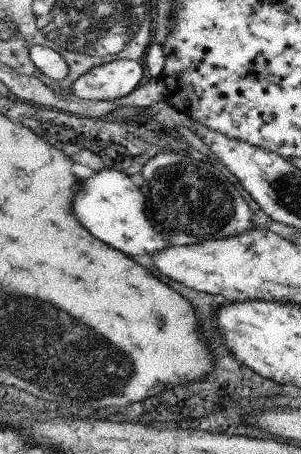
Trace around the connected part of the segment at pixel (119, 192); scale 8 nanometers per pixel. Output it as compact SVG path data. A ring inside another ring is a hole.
M99 171L91 179L83 181L83 191L77 193L73 211L87 231L117 251L123 251L129 257L154 255L173 243L155 231L146 214L146 197L139 189L139 183L119 171Z

